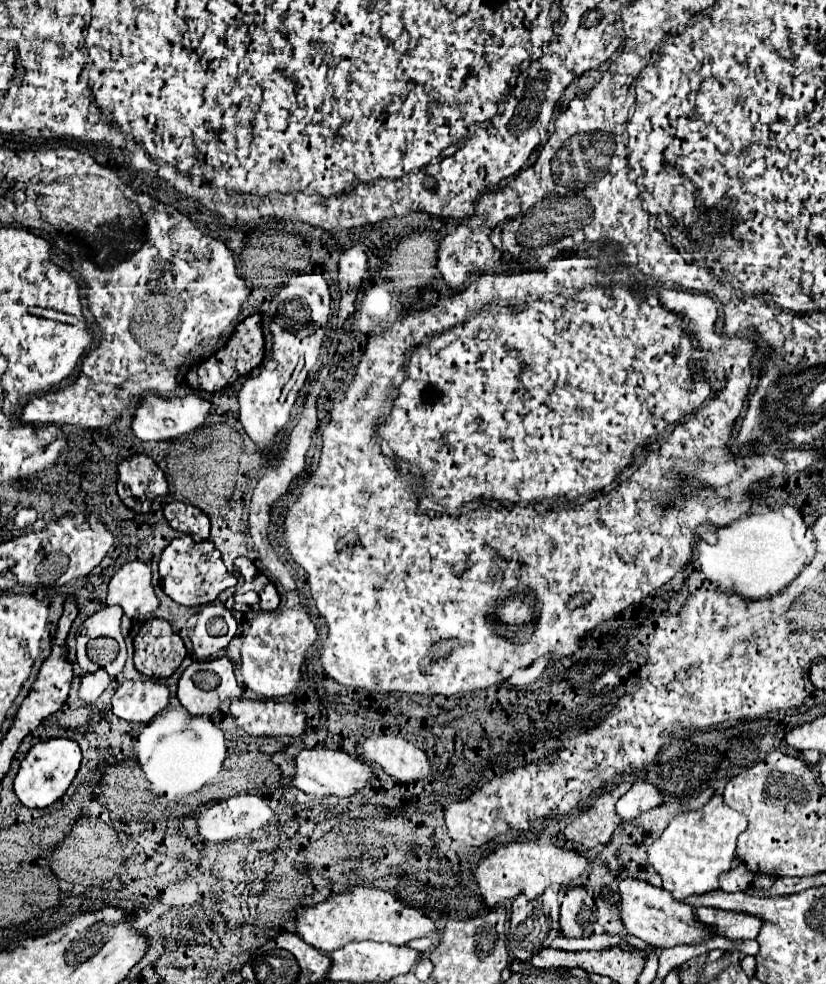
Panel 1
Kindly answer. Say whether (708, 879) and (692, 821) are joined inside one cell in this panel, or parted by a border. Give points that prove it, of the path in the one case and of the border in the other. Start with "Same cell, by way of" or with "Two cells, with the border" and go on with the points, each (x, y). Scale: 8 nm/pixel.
Same cell, by way of (700, 878), (686, 862), (678, 830)

